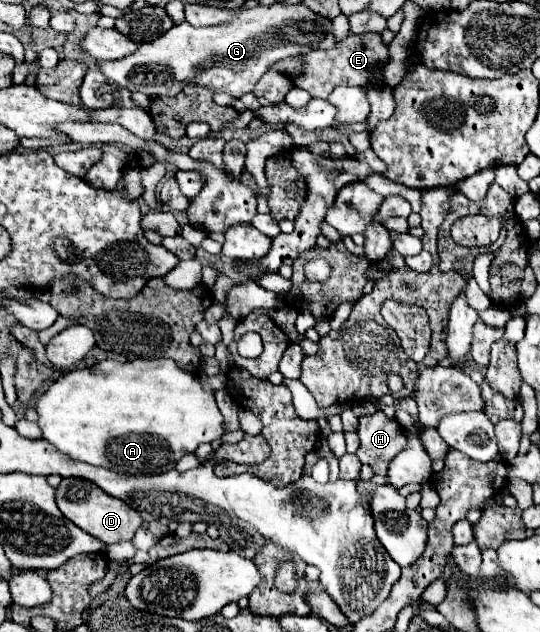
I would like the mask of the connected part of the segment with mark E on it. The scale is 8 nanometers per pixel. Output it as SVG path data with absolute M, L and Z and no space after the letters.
M350 34L344 42L340 42L332 50L314 50L306 56L294 56L280 60L272 66L272 70L282 72L294 80L294 84L302 90L306 90L312 98L326 100L328 94L336 86L366 86L370 82L382 80L382 60L388 60L388 46L380 42L378 34L366 34L366 36L354 36Z

